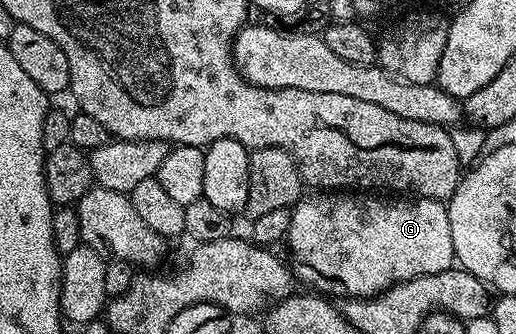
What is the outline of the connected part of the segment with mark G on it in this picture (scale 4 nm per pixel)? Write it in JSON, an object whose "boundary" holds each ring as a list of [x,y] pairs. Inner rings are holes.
{"boundary":[[[319,191],[310,197],[304,196],[295,202],[291,209],[291,222],[289,231],[285,238],[285,245],[291,248],[289,265],[294,276],[300,282],[312,285],[312,290],[323,295],[330,295],[332,298],[346,299],[348,297],[375,297],[378,293],[385,292],[389,287],[393,287],[402,281],[408,281],[421,275],[433,275],[437,271],[445,271],[452,268],[457,261],[457,246],[453,243],[453,231],[449,231],[449,215],[447,206],[443,201],[434,201],[432,197],[412,196],[410,199],[395,199],[399,201],[386,201],[383,195],[360,195],[355,191]]]}

